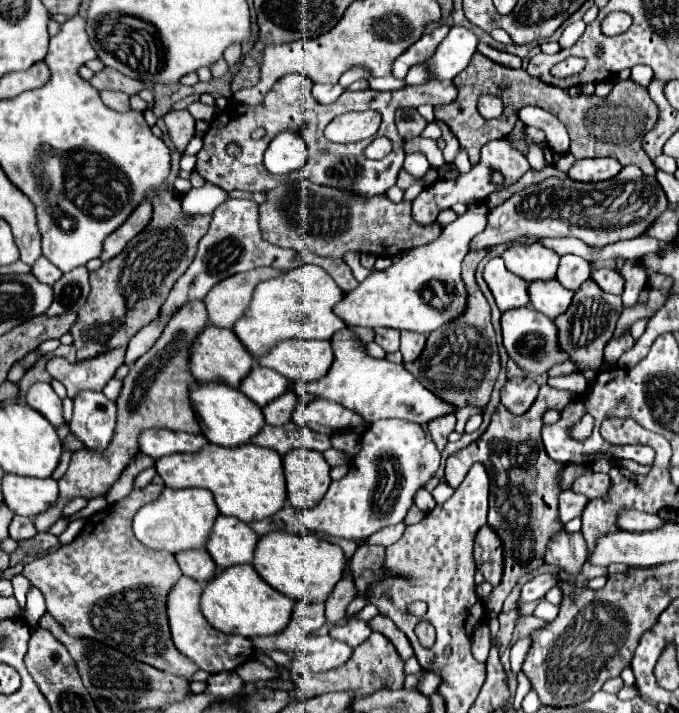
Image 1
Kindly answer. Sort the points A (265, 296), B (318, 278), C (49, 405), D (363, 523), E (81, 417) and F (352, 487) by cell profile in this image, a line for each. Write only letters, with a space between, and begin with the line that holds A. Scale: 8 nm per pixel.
A B
C
D F
E

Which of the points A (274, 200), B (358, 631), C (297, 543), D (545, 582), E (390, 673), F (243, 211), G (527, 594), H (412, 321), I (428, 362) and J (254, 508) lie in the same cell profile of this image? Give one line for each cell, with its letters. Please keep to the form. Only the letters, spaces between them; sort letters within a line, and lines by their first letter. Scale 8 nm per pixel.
A
B
C
D G
E
F
H
I
J

